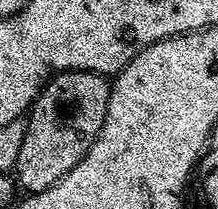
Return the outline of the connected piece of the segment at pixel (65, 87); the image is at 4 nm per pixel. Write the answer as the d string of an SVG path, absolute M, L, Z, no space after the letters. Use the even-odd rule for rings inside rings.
M63 70L42 87L28 111L27 135L16 165L16 182L26 192L54 186L92 148L108 112L110 82L107 75L91 70Z

